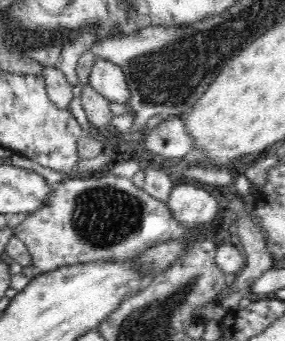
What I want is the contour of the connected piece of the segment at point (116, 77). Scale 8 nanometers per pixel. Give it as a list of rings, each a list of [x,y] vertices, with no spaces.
[[[96,58],[88,80],[88,84],[109,102],[130,102],[131,92],[124,71],[112,61]]]

